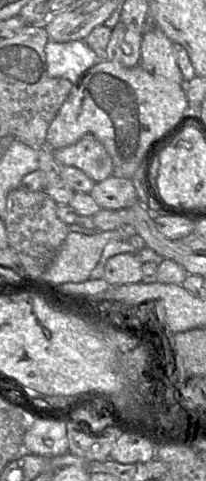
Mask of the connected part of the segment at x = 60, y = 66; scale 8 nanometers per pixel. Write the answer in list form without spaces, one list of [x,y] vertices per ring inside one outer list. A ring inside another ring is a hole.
[[[49,40],[45,46],[46,69],[52,78],[64,78],[73,84],[78,82],[80,76],[89,68],[96,65],[97,54],[85,41],[55,42]]]

